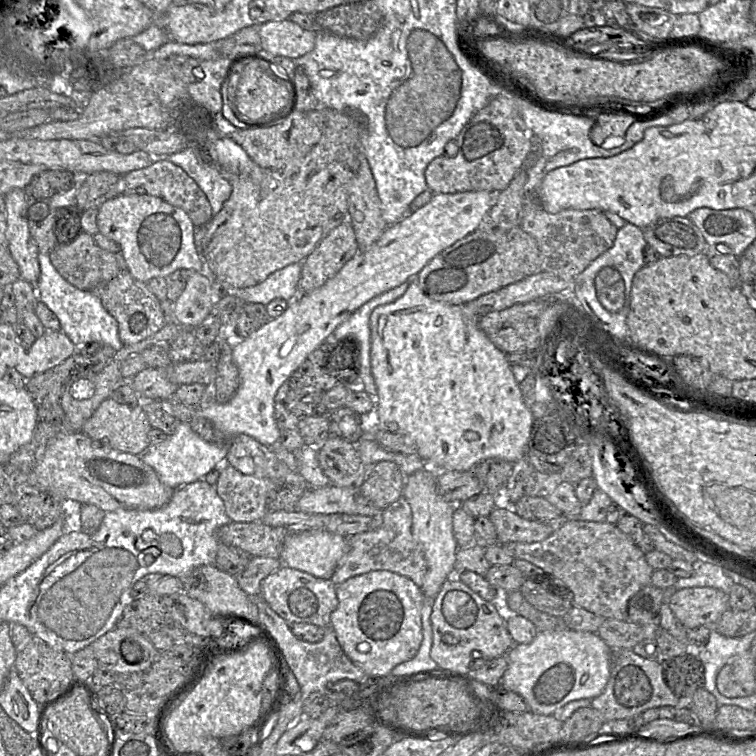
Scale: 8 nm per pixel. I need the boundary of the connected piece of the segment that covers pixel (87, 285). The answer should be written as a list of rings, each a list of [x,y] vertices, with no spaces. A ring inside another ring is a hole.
[[[83,231],[72,242],[58,244],[49,256],[52,265],[66,281],[79,290],[92,291],[97,295],[99,295],[99,288],[127,270],[121,252],[113,253],[100,248],[93,236]]]

